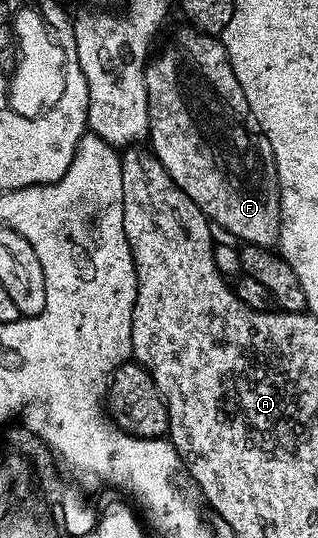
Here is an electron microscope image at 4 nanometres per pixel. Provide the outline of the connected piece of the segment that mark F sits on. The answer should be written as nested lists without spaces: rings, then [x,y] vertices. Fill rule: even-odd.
[[[184,29],[170,40],[169,47],[158,58],[154,57],[145,68],[145,86],[146,92],[149,93],[148,145],[156,158],[163,164],[163,168],[167,168],[171,180],[175,180],[175,184],[179,184],[179,188],[183,188],[183,192],[187,192],[187,196],[191,196],[191,200],[195,200],[197,207],[202,210],[214,227],[220,228],[222,226],[227,233],[234,234],[238,238],[236,241],[241,244],[266,248],[276,247],[281,237],[281,187],[277,184],[277,165],[275,164],[275,156],[271,152],[271,144],[265,133],[257,127],[257,123],[251,120],[247,96],[243,96],[243,88],[231,68],[222,42],[214,35],[202,34],[200,30]]]

